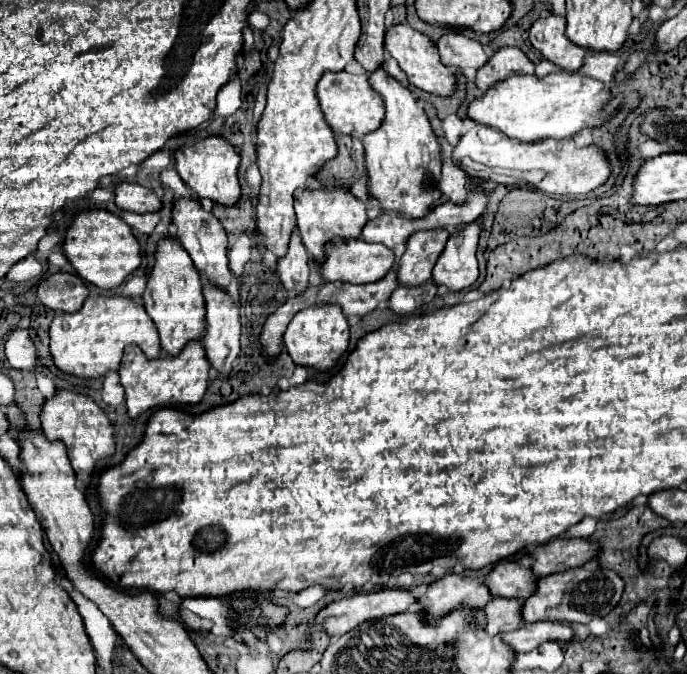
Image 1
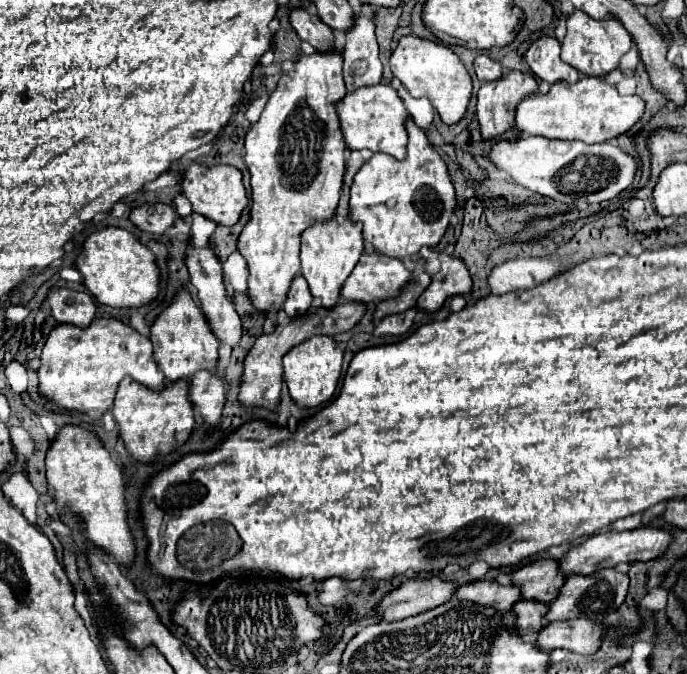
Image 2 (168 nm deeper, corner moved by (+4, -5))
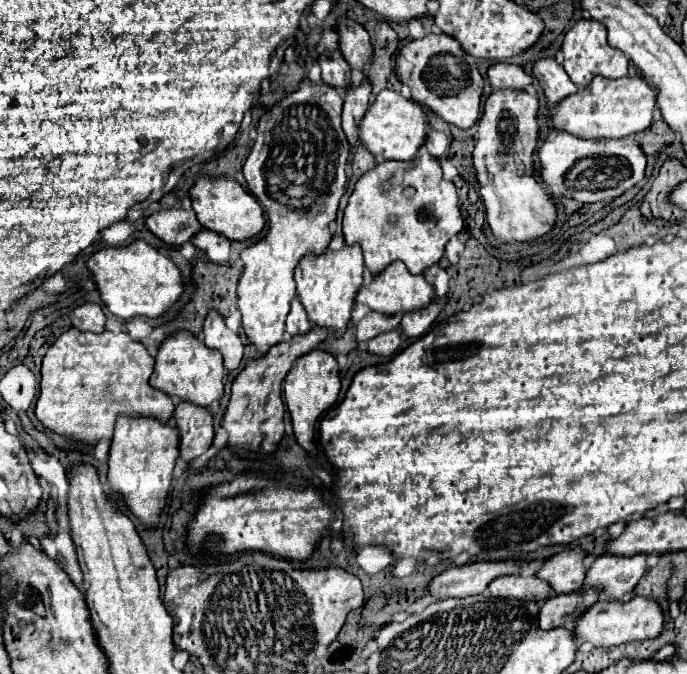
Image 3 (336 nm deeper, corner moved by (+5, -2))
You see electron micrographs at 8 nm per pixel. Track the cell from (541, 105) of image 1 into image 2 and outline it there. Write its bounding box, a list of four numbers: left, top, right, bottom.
[516,76,644,144]

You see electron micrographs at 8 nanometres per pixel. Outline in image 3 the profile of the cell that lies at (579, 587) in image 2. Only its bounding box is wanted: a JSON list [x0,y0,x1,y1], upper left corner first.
[585,555,645,599]

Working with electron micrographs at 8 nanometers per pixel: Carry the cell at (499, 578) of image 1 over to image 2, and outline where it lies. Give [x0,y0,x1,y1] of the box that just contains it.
[514,558,566,604]

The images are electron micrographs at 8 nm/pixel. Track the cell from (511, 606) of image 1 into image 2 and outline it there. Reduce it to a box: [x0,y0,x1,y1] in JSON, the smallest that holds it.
[514,600,548,642]

